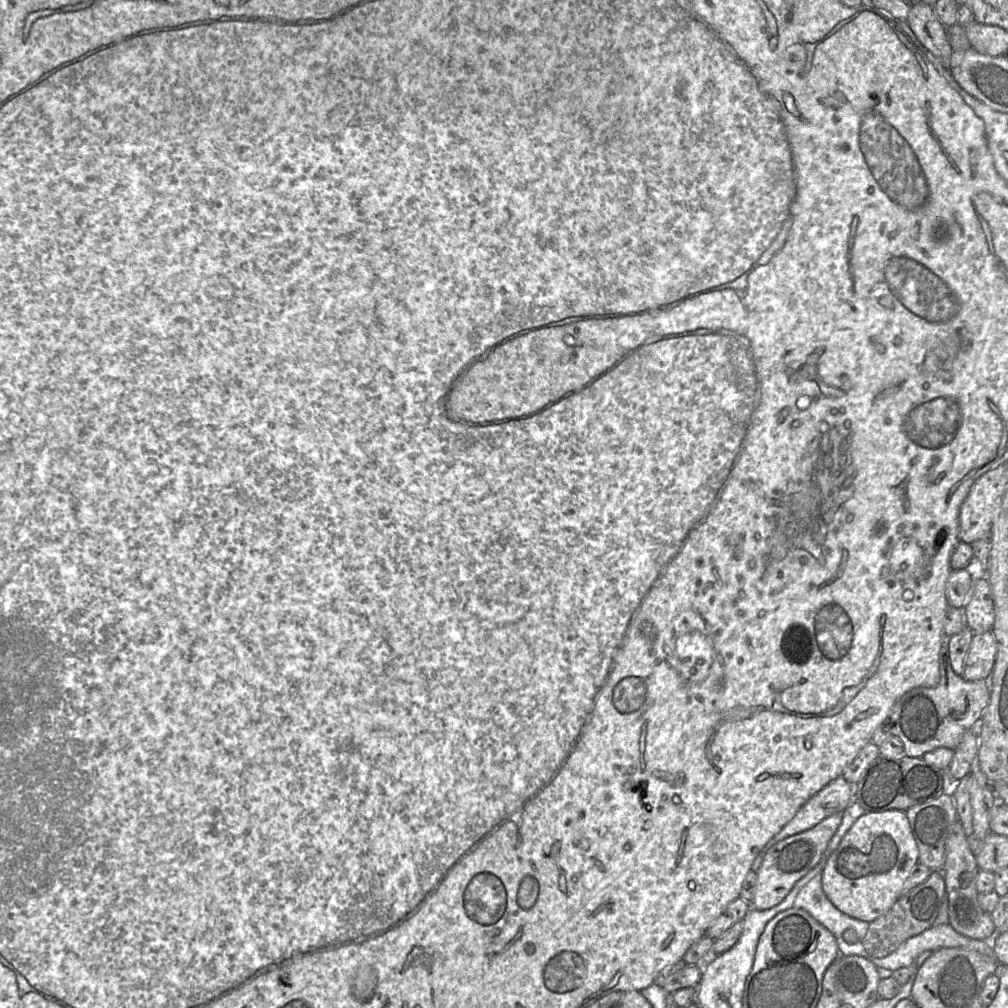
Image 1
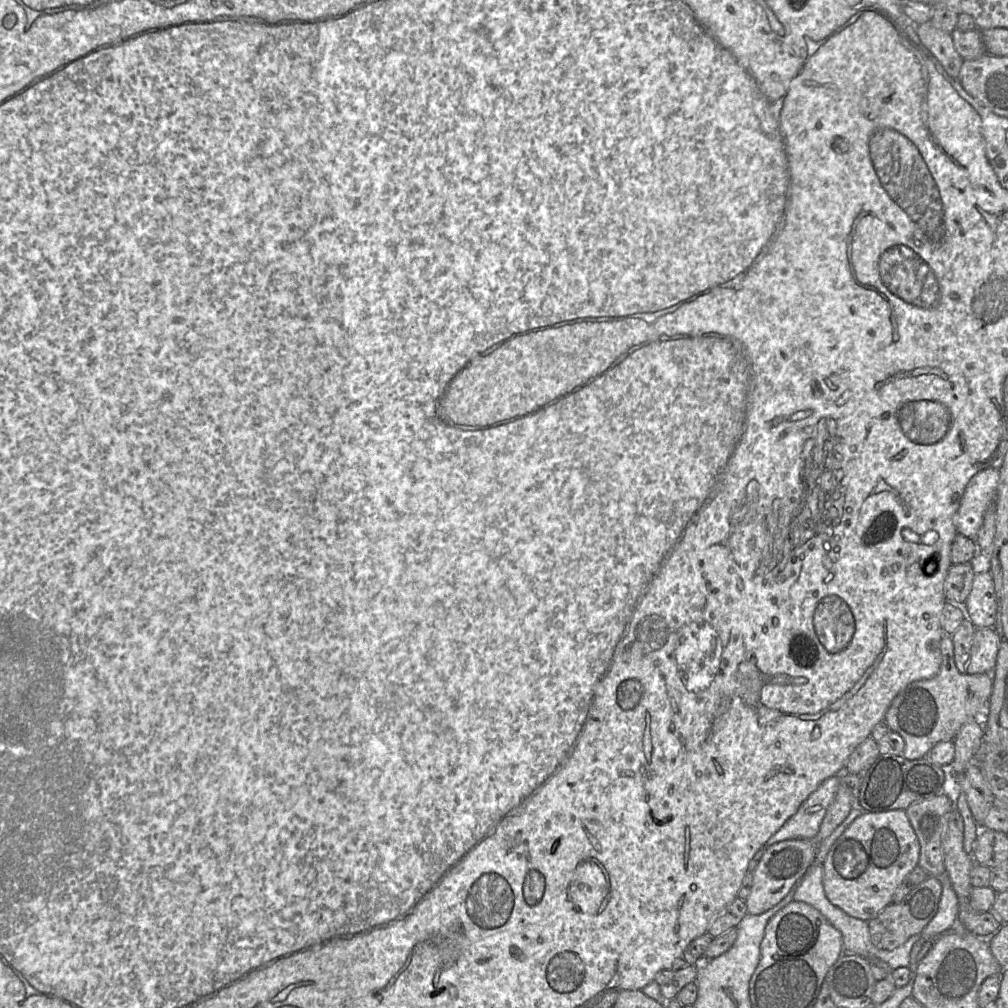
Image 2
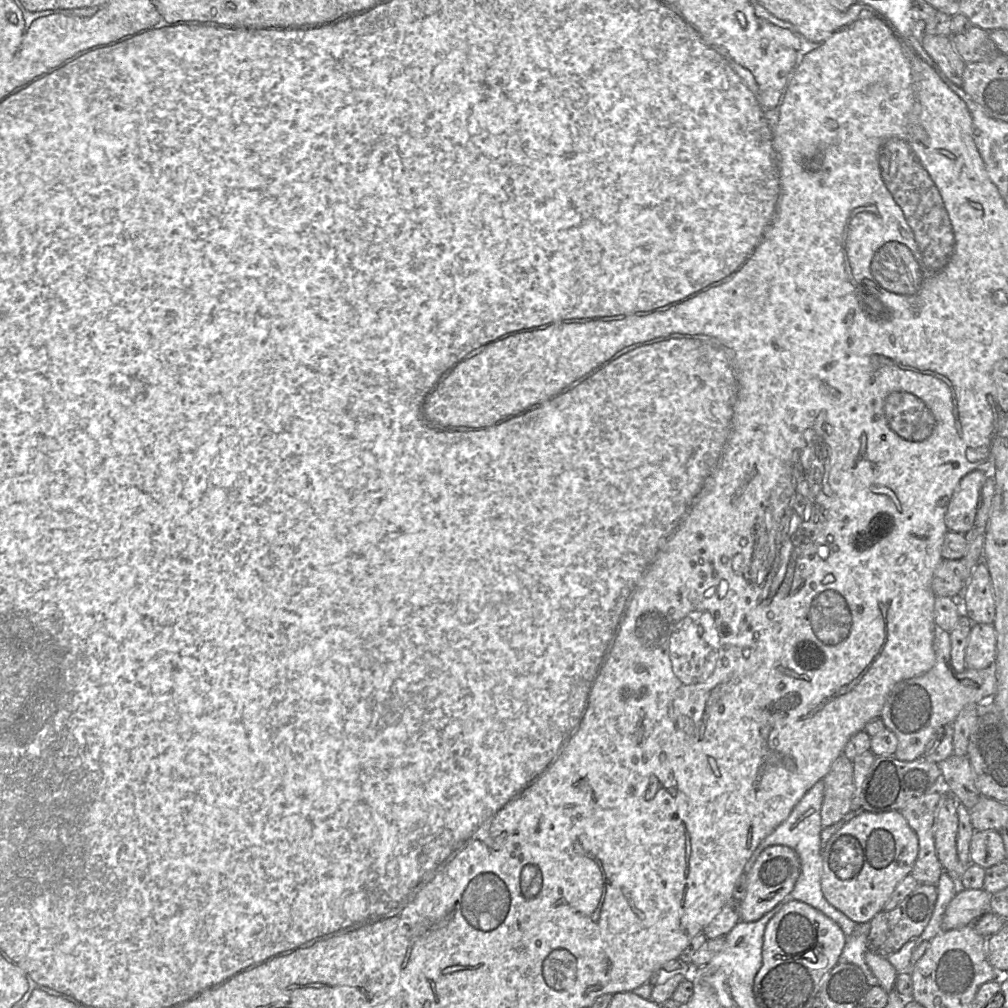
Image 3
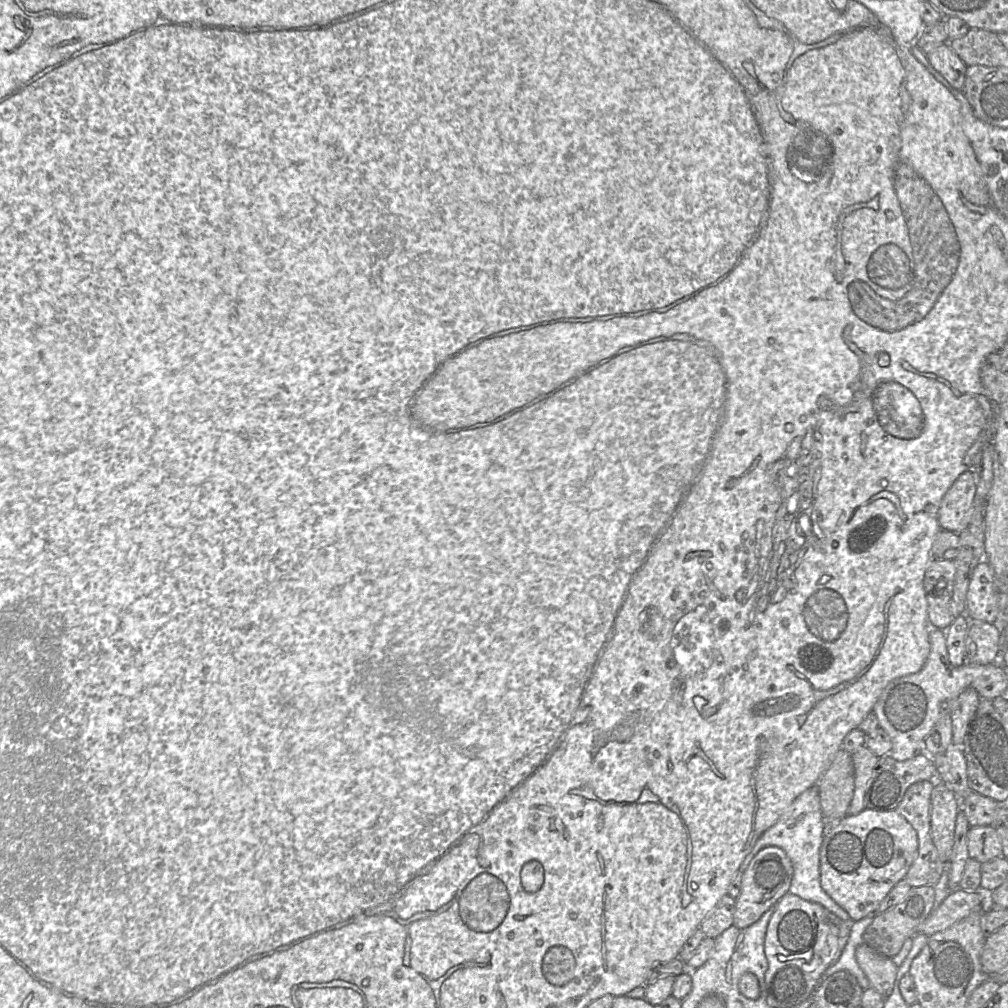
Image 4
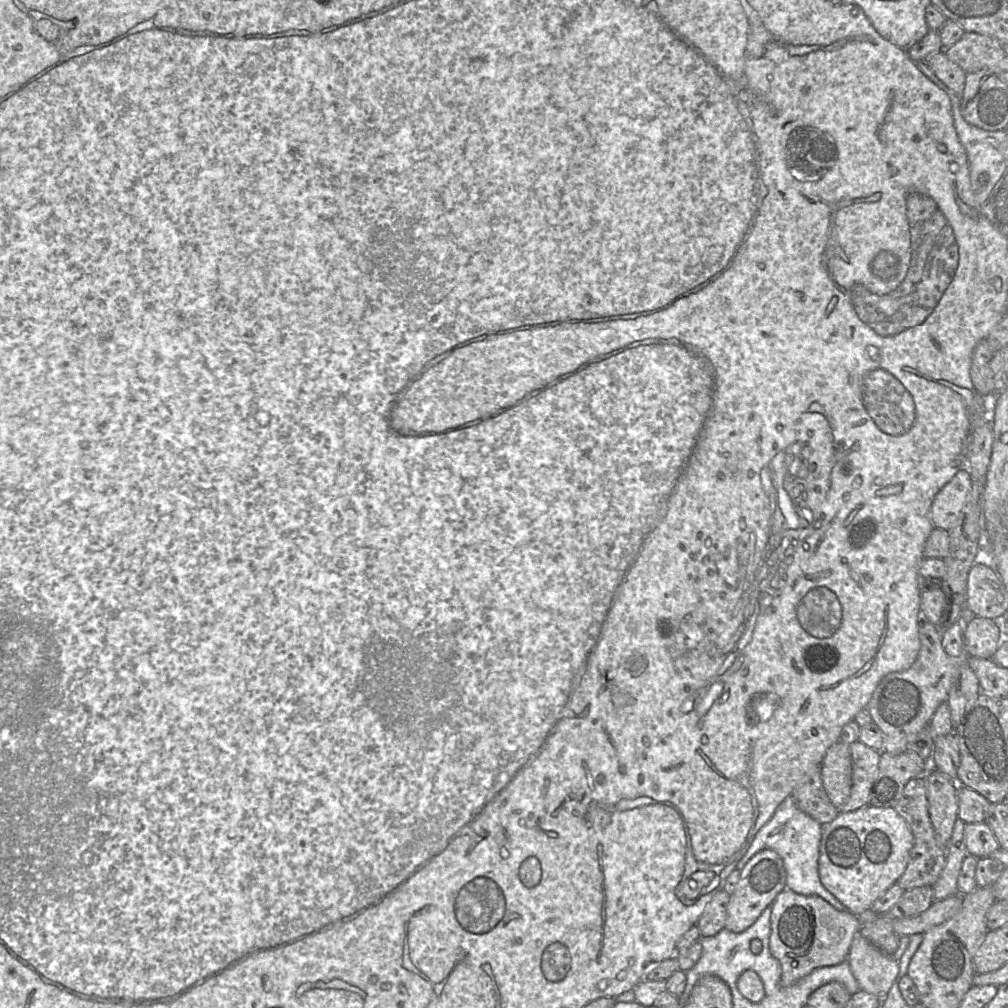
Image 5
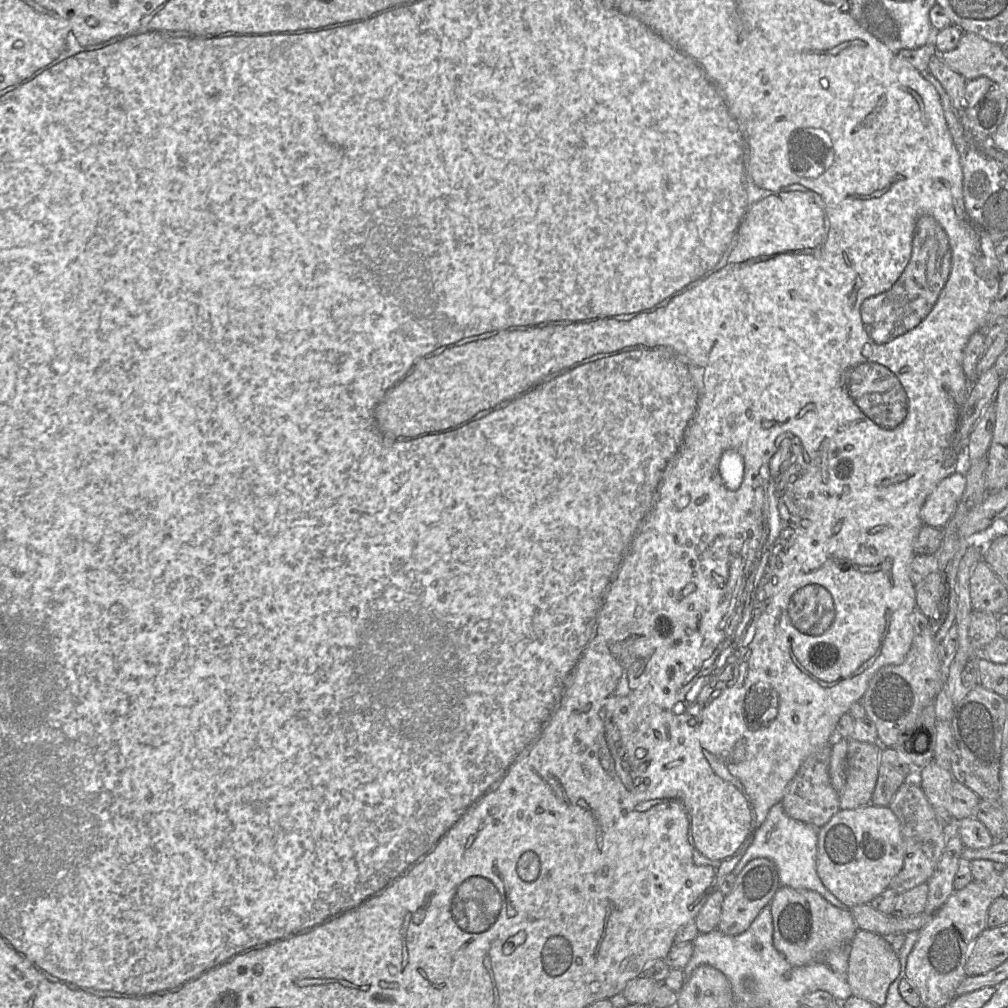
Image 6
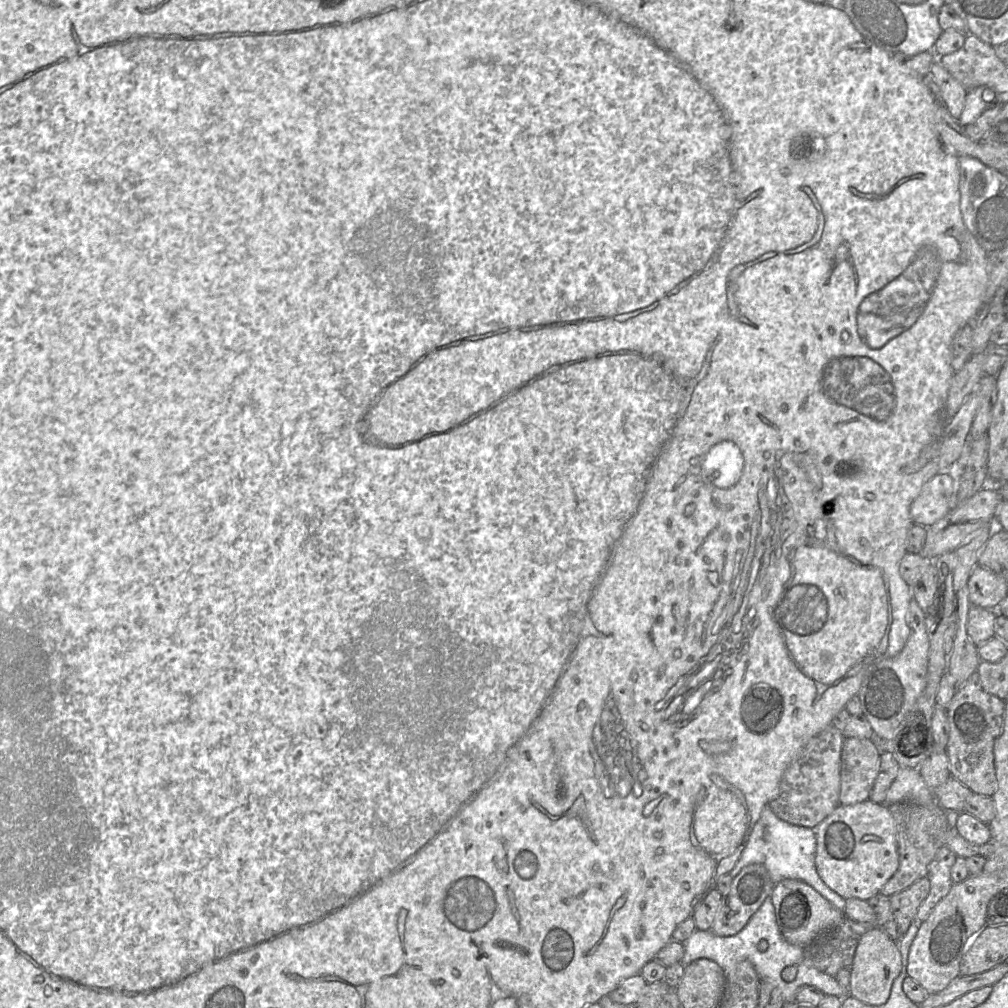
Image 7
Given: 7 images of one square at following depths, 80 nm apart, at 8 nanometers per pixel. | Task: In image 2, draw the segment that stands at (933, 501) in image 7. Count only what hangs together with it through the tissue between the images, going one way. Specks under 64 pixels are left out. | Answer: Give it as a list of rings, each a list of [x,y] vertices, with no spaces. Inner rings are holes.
[[[999,466],[989,467],[970,479],[954,516],[954,526],[958,534],[975,538],[986,510],[993,502],[995,504],[999,474]]]

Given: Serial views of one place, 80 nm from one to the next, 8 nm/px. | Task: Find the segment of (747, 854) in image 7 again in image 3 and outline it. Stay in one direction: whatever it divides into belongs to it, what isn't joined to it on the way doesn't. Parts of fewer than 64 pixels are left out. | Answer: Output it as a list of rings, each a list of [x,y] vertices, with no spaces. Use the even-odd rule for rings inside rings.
[[[818,781],[801,800],[792,809],[790,815],[783,821],[774,831],[768,835],[753,851],[752,855],[744,866],[744,873],[748,873],[760,853],[767,847],[772,845],[784,845],[793,849],[799,857],[801,870],[800,875],[789,894],[789,898],[802,901],[813,908],[821,911],[824,915],[836,922],[845,936],[849,936],[854,931],[857,923],[849,919],[845,914],[830,905],[824,898],[821,890],[822,875],[822,844],[821,844],[821,807],[824,796],[824,782]]]

